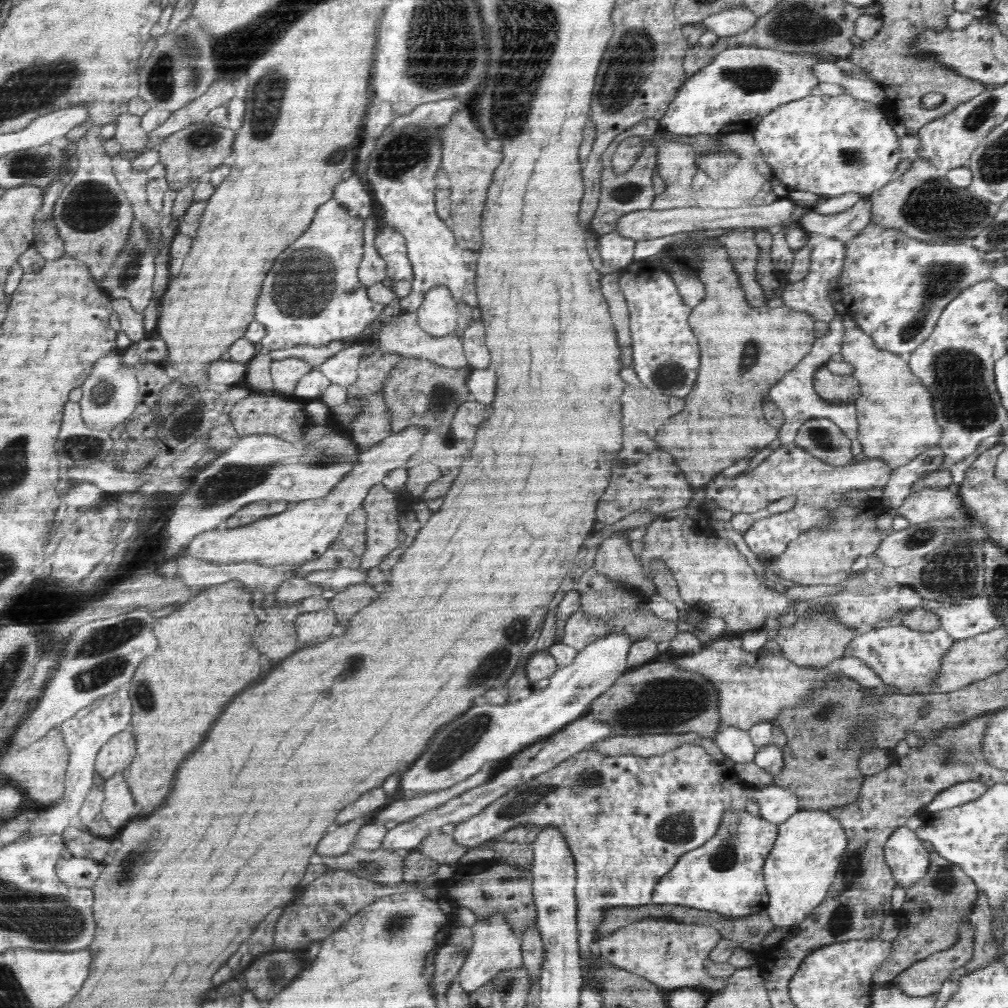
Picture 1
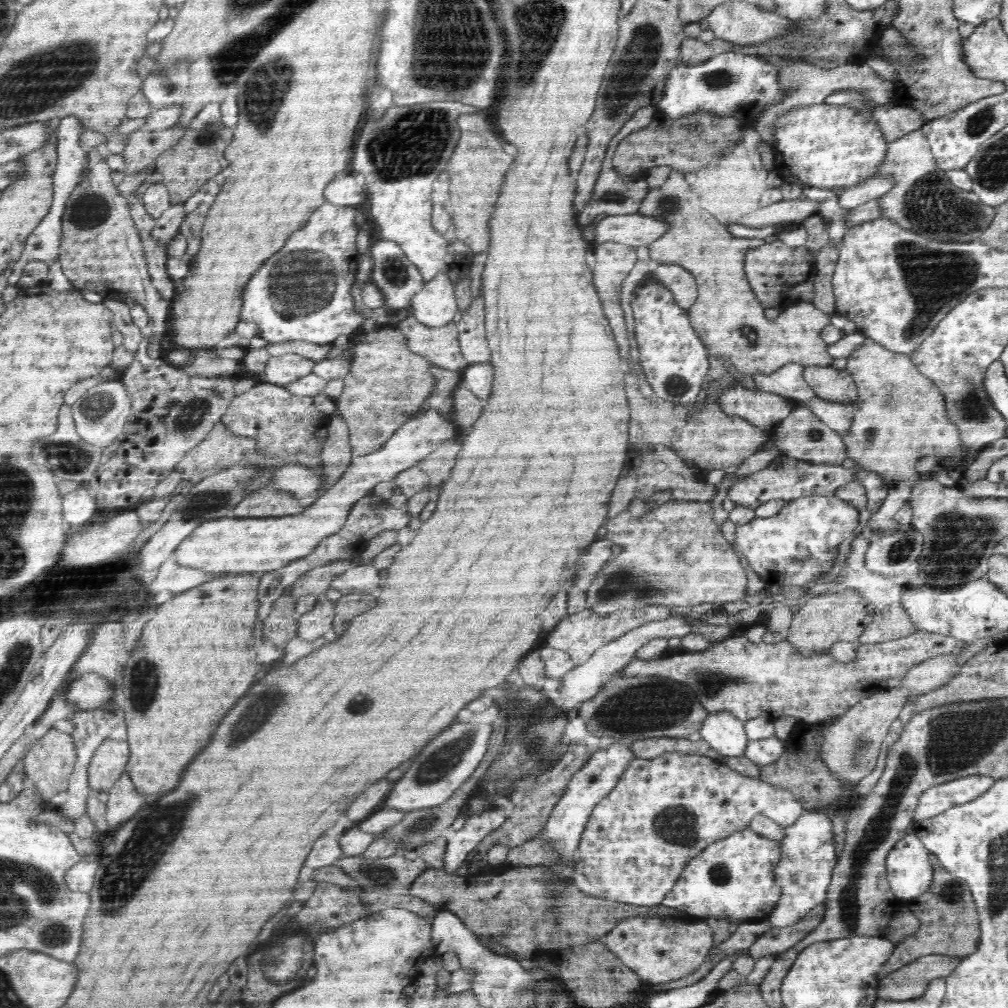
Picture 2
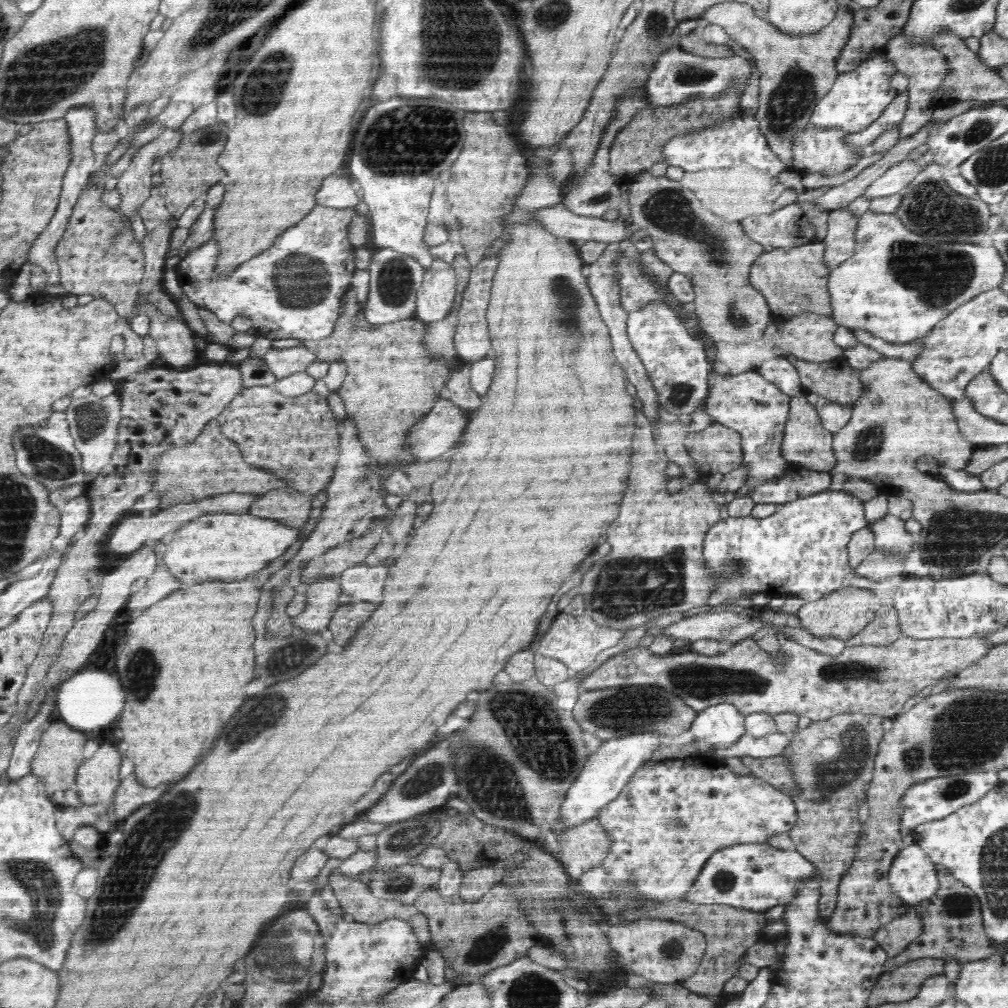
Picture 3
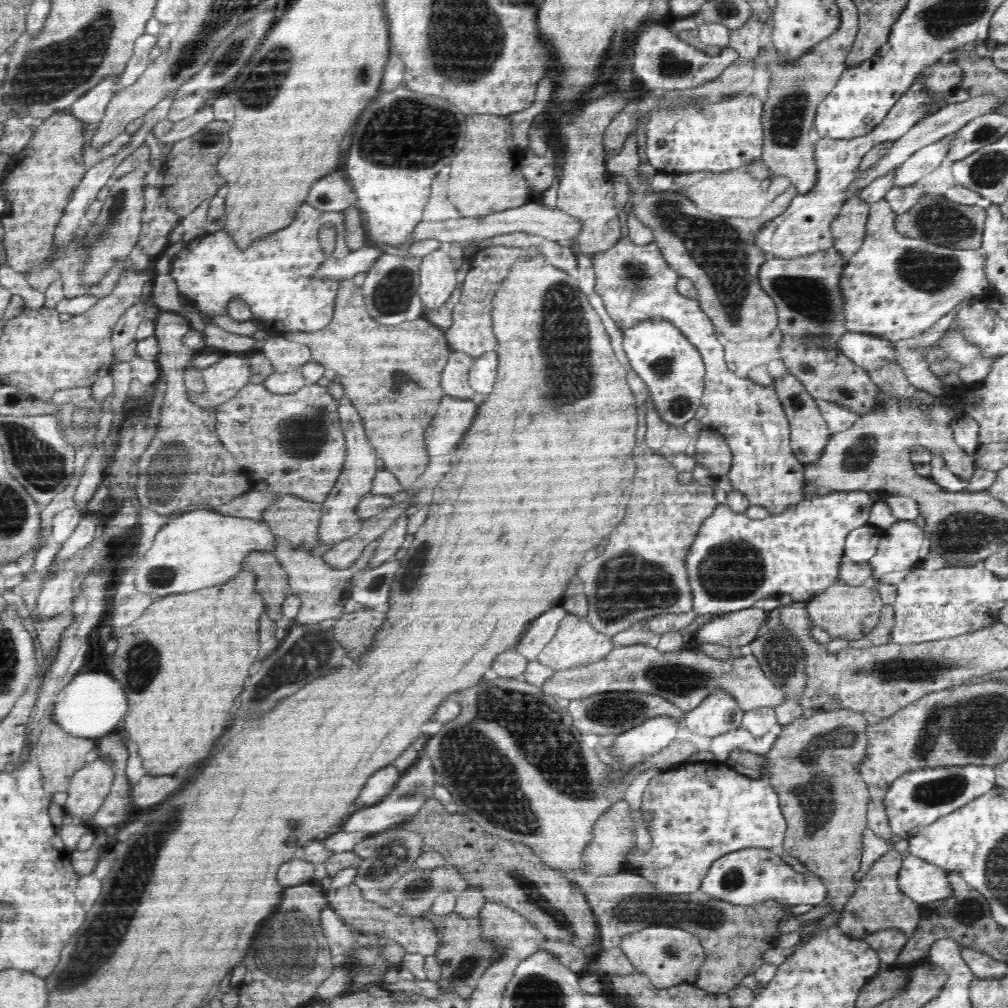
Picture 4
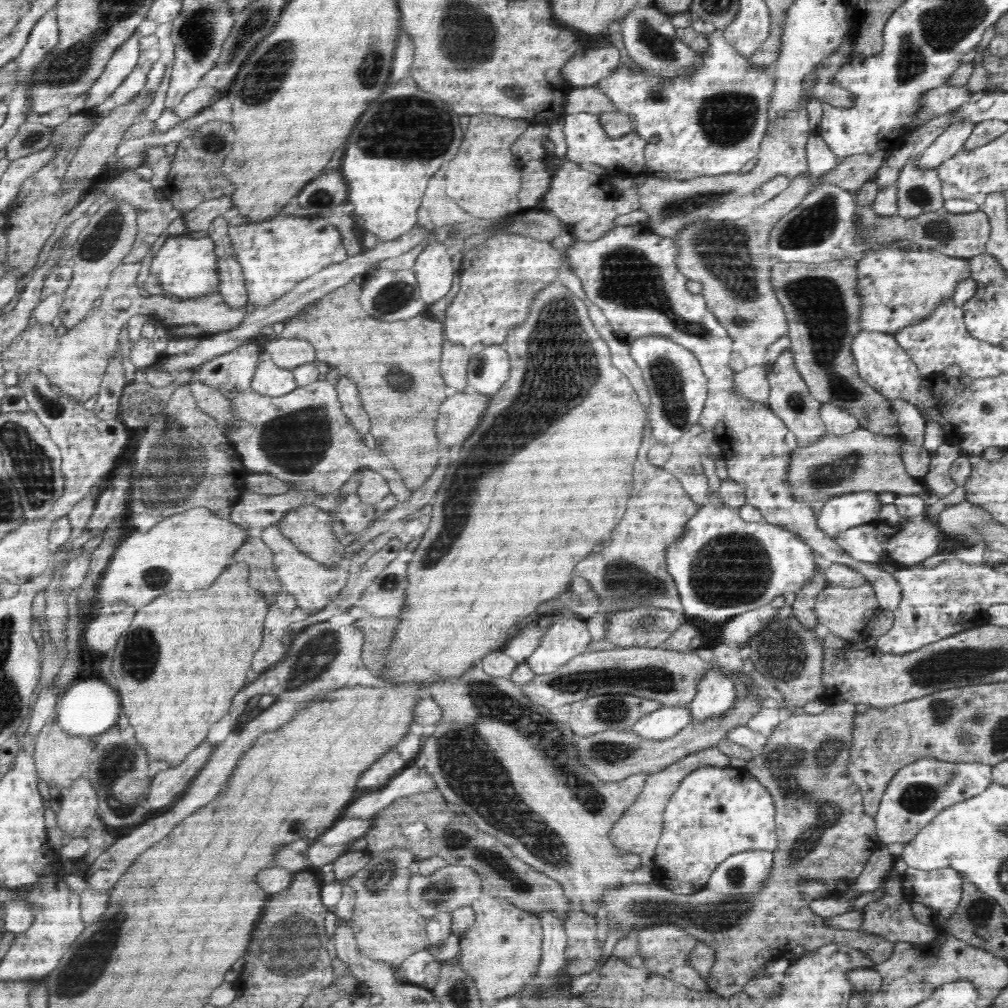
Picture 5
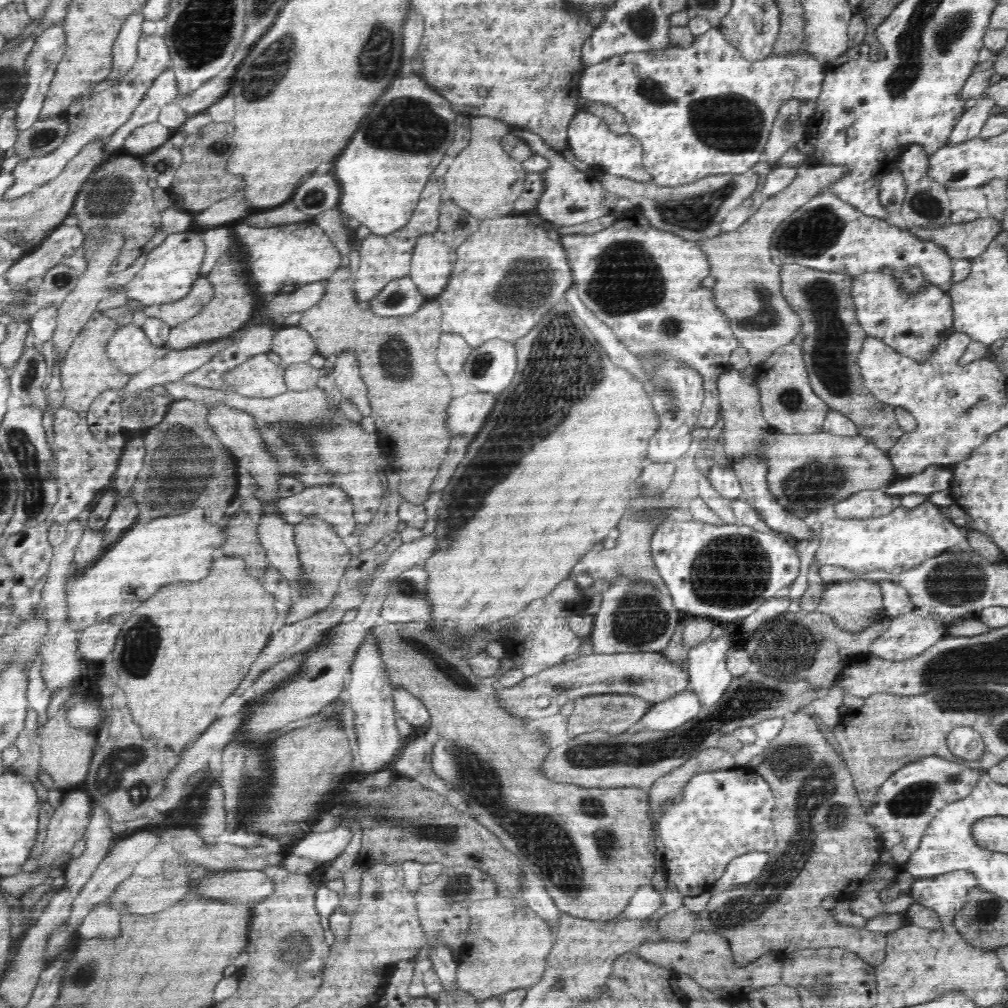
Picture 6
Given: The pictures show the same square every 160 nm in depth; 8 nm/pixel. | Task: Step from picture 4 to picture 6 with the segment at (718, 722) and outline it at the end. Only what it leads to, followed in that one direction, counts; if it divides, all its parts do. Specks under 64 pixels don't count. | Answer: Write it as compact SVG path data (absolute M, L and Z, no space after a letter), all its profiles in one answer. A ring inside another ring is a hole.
M724 632L716 639L708 639L689 650L687 656L688 686L698 695L702 706L709 707L730 686L733 676L726 666L726 656L732 646L741 644L736 634Z

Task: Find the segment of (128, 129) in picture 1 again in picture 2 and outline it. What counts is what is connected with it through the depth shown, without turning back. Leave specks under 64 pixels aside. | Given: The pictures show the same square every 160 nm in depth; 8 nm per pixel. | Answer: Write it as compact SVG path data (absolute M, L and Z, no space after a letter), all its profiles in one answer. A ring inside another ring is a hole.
M180 125L163 130L150 131L145 128L128 134L128 144L121 152L125 158L125 174L132 176L142 172L146 166L154 166L156 158L172 148L186 133Z

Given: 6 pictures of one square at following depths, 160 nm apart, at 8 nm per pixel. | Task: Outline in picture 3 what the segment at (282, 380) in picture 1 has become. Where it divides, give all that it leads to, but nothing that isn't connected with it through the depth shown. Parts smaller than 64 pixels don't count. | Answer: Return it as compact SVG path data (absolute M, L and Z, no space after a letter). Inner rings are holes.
M296 346L296 348L270 348L268 354L264 356L264 361L268 365L270 372L277 379L290 376L291 374L306 371L307 368L317 361L317 357L304 346Z

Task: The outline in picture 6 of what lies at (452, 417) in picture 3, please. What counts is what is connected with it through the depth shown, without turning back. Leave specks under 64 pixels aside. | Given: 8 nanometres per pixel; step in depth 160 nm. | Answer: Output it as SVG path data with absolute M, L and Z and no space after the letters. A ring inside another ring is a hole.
M478 392L454 398L448 408L448 428L458 434L478 434L494 410L496 396Z

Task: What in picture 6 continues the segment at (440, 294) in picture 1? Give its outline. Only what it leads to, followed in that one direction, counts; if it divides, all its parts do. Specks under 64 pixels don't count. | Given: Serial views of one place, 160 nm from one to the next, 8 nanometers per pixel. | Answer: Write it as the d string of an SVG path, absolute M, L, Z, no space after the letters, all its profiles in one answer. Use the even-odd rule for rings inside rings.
M421 234L416 241L408 276L428 300L442 294L450 281L450 252L438 235Z

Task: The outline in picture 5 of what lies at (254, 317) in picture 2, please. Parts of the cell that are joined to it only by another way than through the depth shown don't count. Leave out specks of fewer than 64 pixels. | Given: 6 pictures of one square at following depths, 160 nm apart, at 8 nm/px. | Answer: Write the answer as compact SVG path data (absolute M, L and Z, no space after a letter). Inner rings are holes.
M309 214L306 218L298 216L278 216L258 223L248 223L239 226L229 226L228 232L230 241L234 246L234 252L238 256L238 263L242 267L242 274L245 279L249 304L254 307L270 306L280 296L288 294L303 279L313 276L320 269L328 264L336 264L346 259L347 252L342 242L342 237L335 226L320 214ZM186 235L165 236L152 257L148 268L150 275L158 277L162 294L171 294L180 299L194 299L218 291L217 258L213 240L207 235L189 238Z

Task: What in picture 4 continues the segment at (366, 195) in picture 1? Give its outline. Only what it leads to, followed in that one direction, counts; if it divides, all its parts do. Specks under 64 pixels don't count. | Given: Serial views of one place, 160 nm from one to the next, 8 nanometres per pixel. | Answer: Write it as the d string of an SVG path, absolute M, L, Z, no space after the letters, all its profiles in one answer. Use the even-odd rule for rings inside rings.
M330 174L330 176L318 180L310 188L310 194L306 196L306 202L321 211L341 212L344 206L347 207L344 198L352 192L353 187L348 186L346 178L342 178L340 174Z

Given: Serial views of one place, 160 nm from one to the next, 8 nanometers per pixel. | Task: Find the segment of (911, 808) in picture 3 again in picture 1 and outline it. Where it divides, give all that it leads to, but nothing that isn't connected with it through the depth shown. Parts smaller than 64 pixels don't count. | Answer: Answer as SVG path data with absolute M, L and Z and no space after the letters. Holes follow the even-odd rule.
M962 782L960 784L954 784L950 788L946 788L944 792L940 792L934 800L927 804L925 810L928 813L934 813L969 803L983 796L988 788L982 782Z

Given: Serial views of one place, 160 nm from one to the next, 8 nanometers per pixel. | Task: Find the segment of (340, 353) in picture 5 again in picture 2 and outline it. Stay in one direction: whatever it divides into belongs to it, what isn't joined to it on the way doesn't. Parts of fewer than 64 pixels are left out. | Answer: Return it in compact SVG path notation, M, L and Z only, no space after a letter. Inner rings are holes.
M386 326L381 330L382 333L380 330L368 334L364 332L366 338L363 342L351 338L354 341L354 358L352 370L346 376L350 380L346 380L342 396L334 400L336 412L348 425L351 450L355 456L382 448L434 390L431 362L423 356L412 354L402 331L395 326Z

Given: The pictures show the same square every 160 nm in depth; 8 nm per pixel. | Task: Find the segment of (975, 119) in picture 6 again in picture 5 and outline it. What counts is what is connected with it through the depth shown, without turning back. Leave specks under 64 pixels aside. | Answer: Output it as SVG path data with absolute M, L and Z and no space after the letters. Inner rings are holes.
M968 120L952 123L918 157L918 167L924 169L924 171L936 169L942 162L952 158L954 154L963 148L964 142L970 138L974 126L974 122Z

